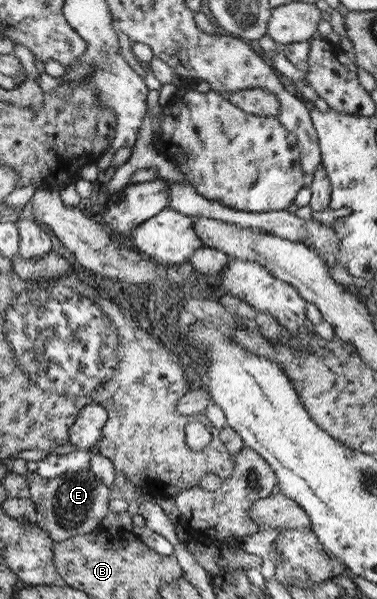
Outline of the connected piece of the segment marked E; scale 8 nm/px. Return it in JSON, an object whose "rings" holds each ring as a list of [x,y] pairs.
{"rings":[[[89,467],[84,471],[67,473],[62,478],[43,479],[36,472],[26,477],[29,485],[29,498],[35,503],[33,522],[57,543],[68,537],[75,537],[99,527],[103,516],[108,512],[107,502],[112,497],[111,491],[103,482],[97,480],[93,474],[87,474]]]}

